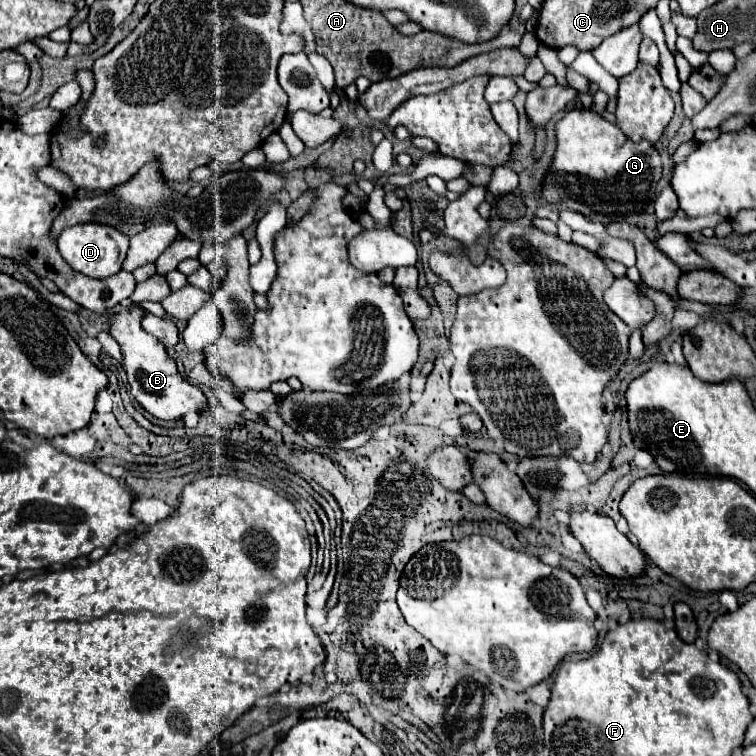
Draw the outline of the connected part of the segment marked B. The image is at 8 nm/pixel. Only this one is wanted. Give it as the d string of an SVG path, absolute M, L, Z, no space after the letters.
M138 305L130 307L124 313L118 313L110 319L110 335L120 343L120 349L124 353L124 369L130 381L130 389L134 399L154 417L164 421L176 421L184 419L186 413L202 413L208 411L208 399L200 391L200 387L190 385L182 379L182 375L176 369L176 361L166 353L166 347L154 339L150 333L146 333L140 325L146 311Z

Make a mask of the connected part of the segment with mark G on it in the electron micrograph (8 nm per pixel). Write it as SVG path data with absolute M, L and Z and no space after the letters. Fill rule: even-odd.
M572 109L556 125L558 149L544 181L544 197L556 207L572 209L592 221L626 221L646 211L662 179L662 159L650 141L634 143L592 109Z

